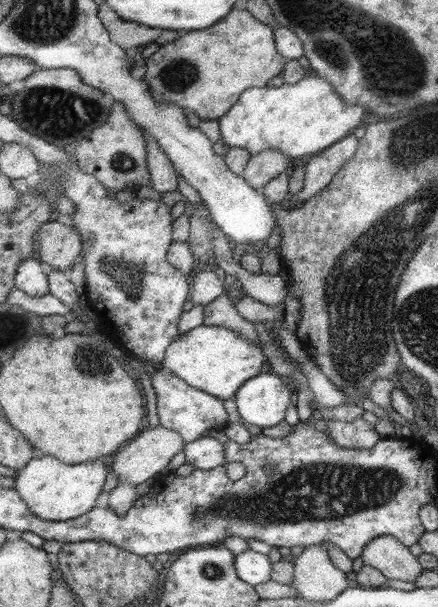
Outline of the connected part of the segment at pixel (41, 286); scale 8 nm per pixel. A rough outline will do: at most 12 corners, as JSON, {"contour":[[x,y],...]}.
{"contour":[[28,259],[19,267],[17,287],[32,297],[51,293],[49,268]]}

